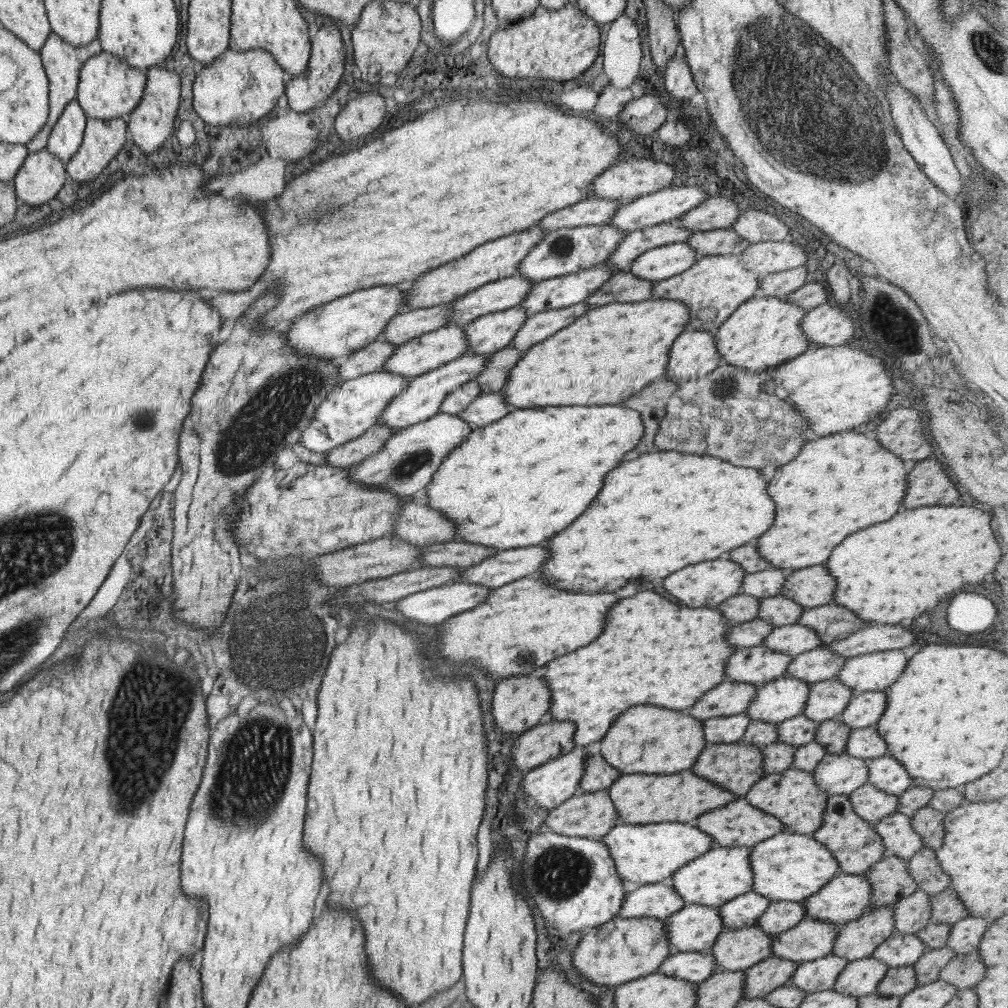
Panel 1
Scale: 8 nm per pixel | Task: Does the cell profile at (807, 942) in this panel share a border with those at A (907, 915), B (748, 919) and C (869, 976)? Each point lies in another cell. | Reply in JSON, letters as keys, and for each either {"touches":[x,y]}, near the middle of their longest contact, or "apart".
{"A":"apart","B":"apart","C":"apart"}

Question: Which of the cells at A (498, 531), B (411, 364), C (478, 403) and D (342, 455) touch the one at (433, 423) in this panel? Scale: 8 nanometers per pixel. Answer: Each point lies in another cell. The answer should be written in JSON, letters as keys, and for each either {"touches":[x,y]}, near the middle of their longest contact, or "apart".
{"A":{"touches":[444,456]},"B":"apart","C":{"touches":[463,420]},"D":{"touches":[374,453]}}

